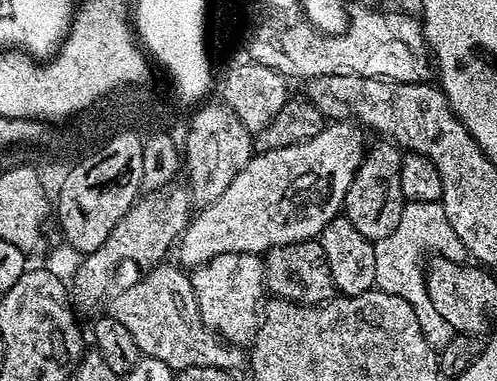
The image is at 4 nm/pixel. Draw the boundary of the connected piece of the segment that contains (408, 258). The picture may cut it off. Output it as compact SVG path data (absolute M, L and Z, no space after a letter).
M405 202L404 211L402 212L402 220L398 220L398 228L394 228L394 232L390 232L390 236L380 238L374 243L374 272L376 273L377 283L423 283L425 267L422 263L426 258L424 250L432 250L428 252L456 252L452 250L457 250L460 252L464 250L464 245L462 244L462 240L458 240L454 228L450 228L450 224L446 220L446 212L439 202Z

